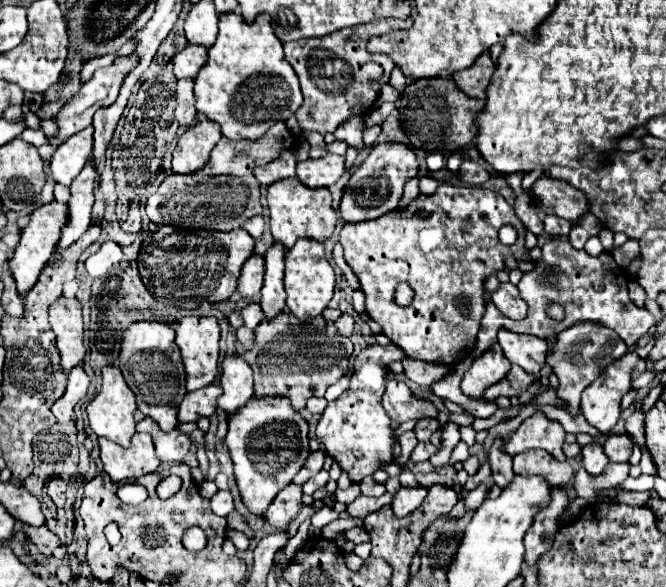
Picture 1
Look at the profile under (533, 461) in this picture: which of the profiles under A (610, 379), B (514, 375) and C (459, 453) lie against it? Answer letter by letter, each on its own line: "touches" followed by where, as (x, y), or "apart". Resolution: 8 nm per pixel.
A: apart
B: apart
C: apart

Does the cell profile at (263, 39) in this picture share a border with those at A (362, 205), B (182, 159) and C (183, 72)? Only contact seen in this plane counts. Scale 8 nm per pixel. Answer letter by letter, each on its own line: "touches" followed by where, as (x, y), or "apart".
A: apart
B: touches (217, 124)
C: touches (203, 65)

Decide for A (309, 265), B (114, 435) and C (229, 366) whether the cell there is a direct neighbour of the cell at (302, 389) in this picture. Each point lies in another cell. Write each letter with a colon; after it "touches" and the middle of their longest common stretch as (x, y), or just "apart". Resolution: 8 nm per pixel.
A: touches (296, 318)
B: apart
C: touches (251, 370)

